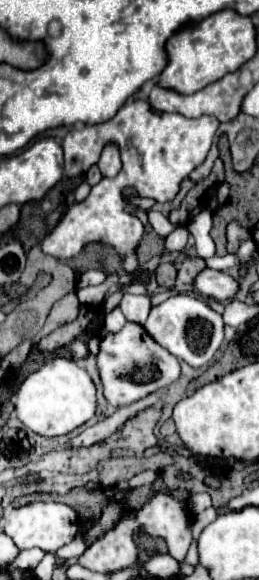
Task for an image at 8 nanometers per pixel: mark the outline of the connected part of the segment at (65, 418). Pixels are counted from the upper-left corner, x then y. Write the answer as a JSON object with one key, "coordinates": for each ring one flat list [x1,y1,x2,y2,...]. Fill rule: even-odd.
{"coordinates":[[54,358,30,374,16,392,18,418,40,436,62,436,82,426,96,414,96,386,84,366,76,360]]}

